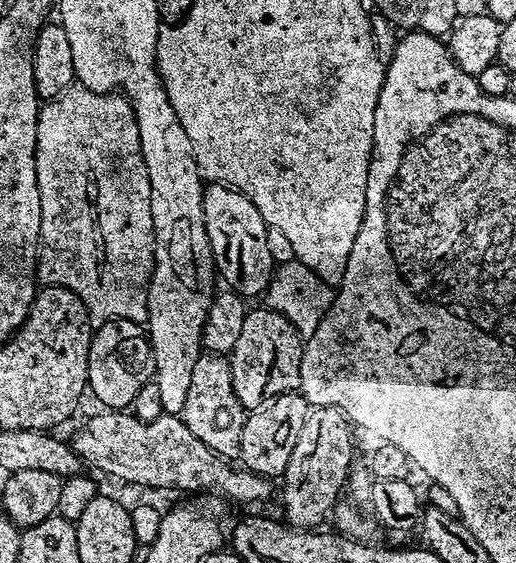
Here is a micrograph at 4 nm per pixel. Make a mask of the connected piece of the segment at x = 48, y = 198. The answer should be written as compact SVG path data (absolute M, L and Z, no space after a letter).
M84 88L64 90L58 98L46 101L37 111L37 151L35 152L35 176L39 184L39 208L41 209L41 244L37 260L37 277L41 286L62 286L79 296L93 317L94 323L149 321L147 296L149 277L153 275L153 221L151 220L151 180L147 180L147 164L143 164L143 152L139 144L139 124L135 120L133 103L120 93L95 94Z

